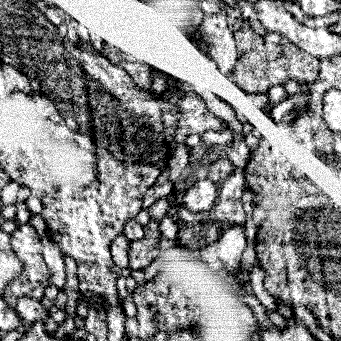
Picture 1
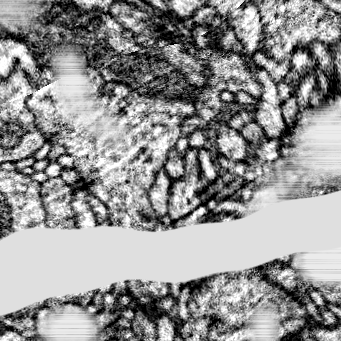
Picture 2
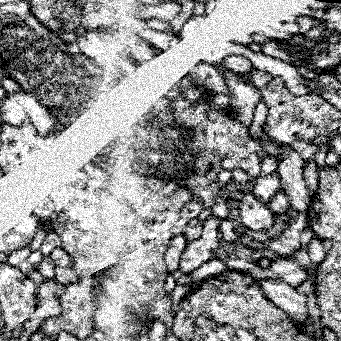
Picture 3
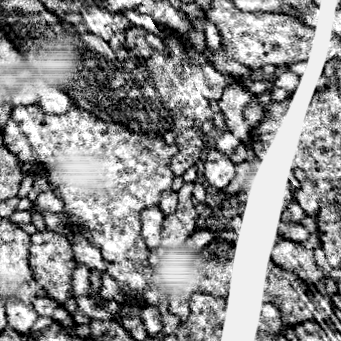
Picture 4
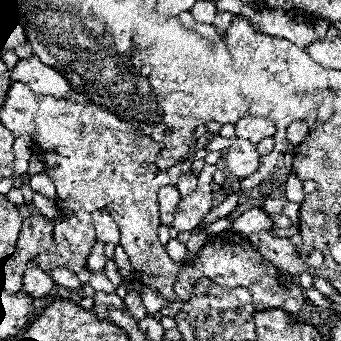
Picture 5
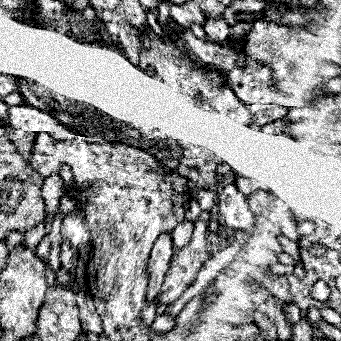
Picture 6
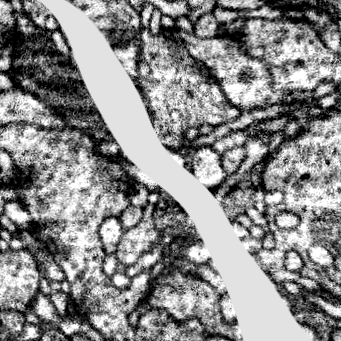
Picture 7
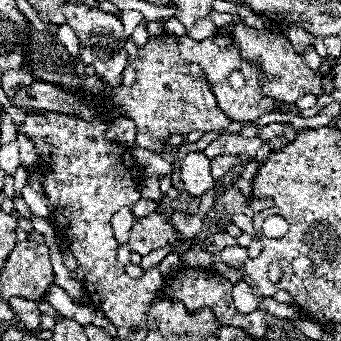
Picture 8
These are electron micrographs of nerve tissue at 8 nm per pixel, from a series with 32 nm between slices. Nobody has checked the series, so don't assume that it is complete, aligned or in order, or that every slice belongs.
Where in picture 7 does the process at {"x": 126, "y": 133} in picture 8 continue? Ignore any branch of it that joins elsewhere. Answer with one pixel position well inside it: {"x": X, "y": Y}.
{"x": 112, "y": 149}

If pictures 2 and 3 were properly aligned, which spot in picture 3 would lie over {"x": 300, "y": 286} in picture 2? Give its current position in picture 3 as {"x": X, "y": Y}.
{"x": 307, "y": 315}

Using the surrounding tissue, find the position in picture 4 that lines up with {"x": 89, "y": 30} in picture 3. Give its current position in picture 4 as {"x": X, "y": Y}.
{"x": 92, "y": 8}

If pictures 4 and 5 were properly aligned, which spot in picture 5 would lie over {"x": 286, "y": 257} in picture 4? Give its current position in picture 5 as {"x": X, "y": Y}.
{"x": 266, "y": 243}

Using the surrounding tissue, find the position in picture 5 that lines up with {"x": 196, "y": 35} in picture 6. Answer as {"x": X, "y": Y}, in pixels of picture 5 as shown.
{"x": 181, "y": 22}

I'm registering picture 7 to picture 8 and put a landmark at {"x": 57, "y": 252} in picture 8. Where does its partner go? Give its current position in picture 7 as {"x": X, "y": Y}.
{"x": 41, "y": 263}

